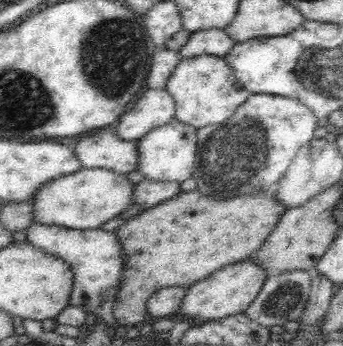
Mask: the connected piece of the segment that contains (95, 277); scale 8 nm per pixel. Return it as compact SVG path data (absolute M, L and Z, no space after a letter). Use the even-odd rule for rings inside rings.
M35 223L27 229L27 239L33 246L69 263L70 269L74 272L69 305L80 306L86 312L97 314L110 328L119 324L112 312L126 256L115 232L106 232L101 228L76 230Z

